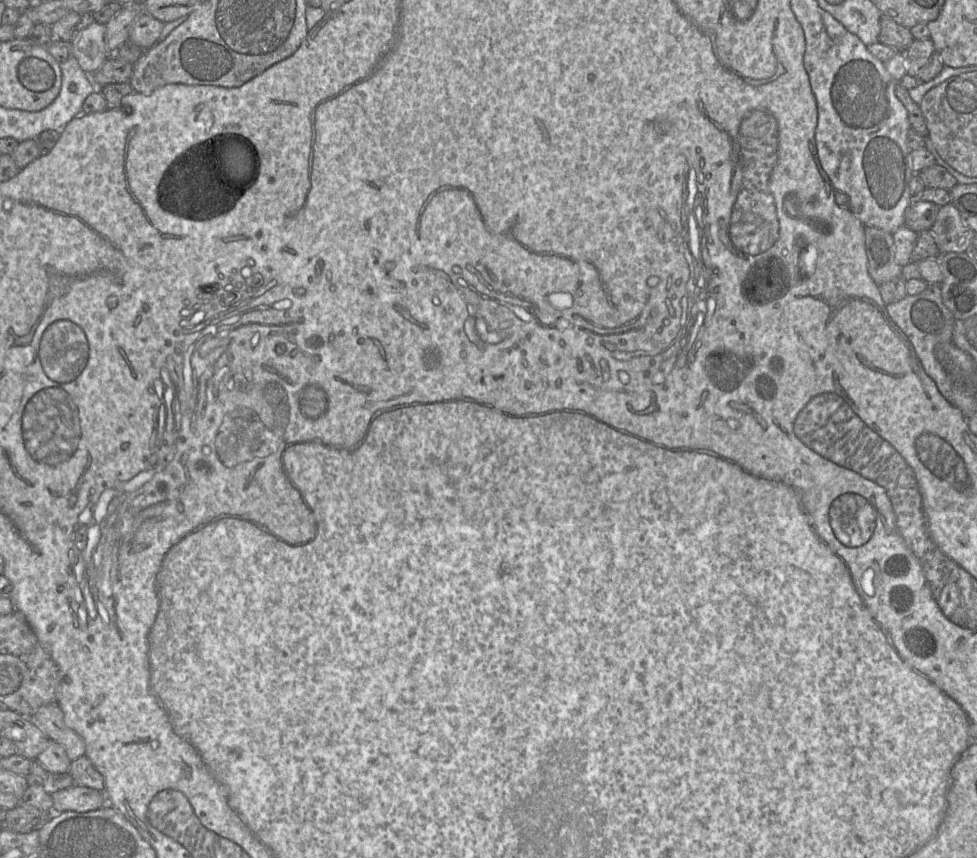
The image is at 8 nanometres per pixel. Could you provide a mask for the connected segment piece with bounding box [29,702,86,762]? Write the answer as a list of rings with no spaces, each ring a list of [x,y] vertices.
[[[56,702],[41,706],[29,720],[50,740],[62,745],[73,762],[85,754],[85,742],[64,721],[63,711]]]

